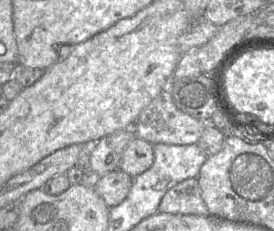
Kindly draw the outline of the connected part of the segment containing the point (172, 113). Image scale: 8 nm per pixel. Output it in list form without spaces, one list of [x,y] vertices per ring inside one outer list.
[[[167,87],[141,111],[131,128],[137,138],[152,145],[189,145],[198,142],[207,124],[179,110]]]

